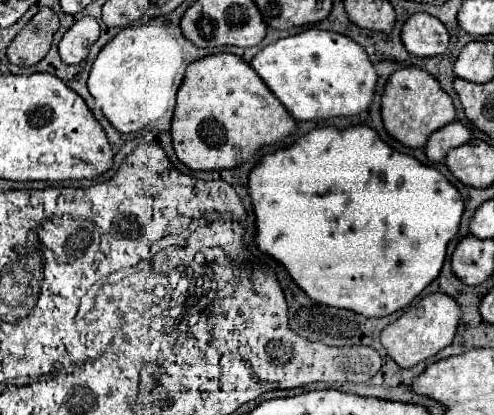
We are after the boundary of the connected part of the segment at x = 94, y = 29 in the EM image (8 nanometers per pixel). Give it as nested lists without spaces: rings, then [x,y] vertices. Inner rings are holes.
[[[94,17],[78,19],[60,41],[60,57],[68,65],[78,65],[86,59],[90,47],[100,37],[100,25]]]

